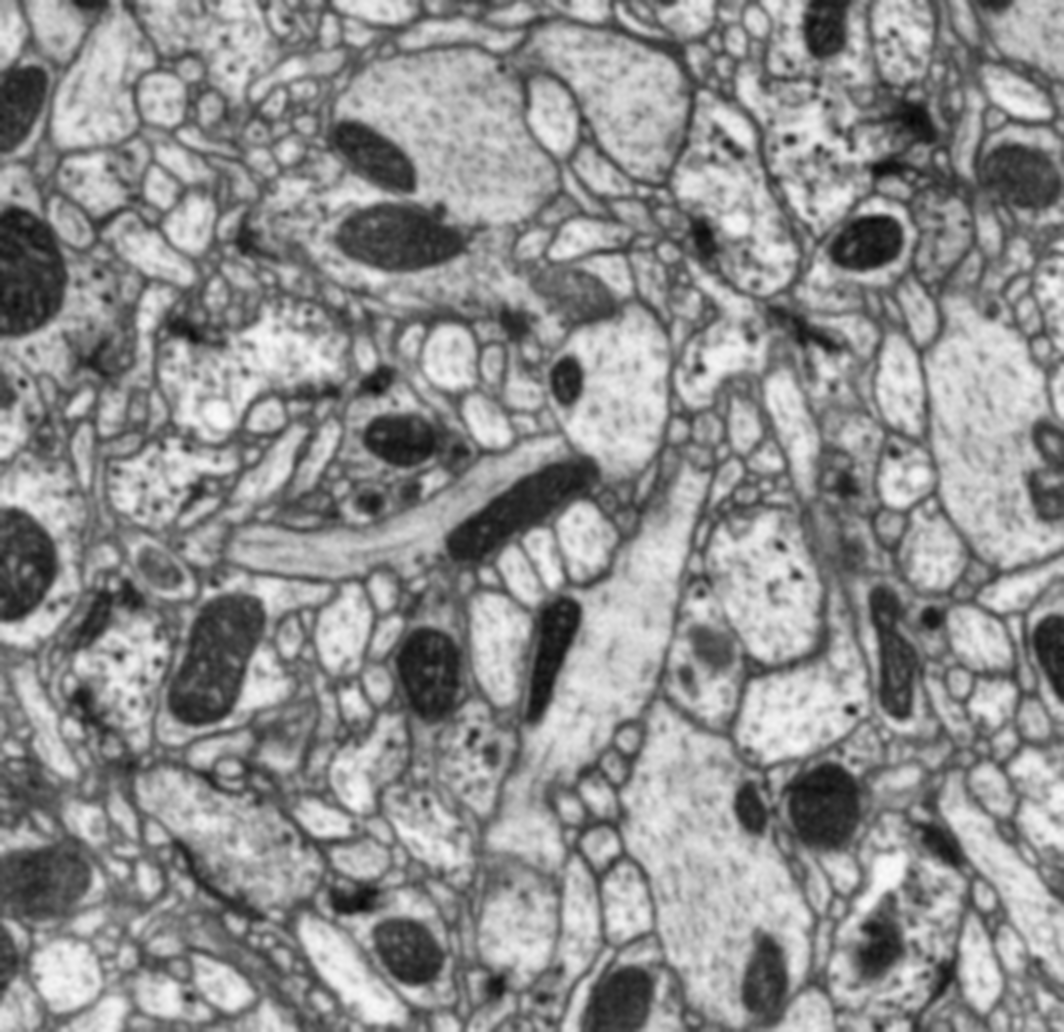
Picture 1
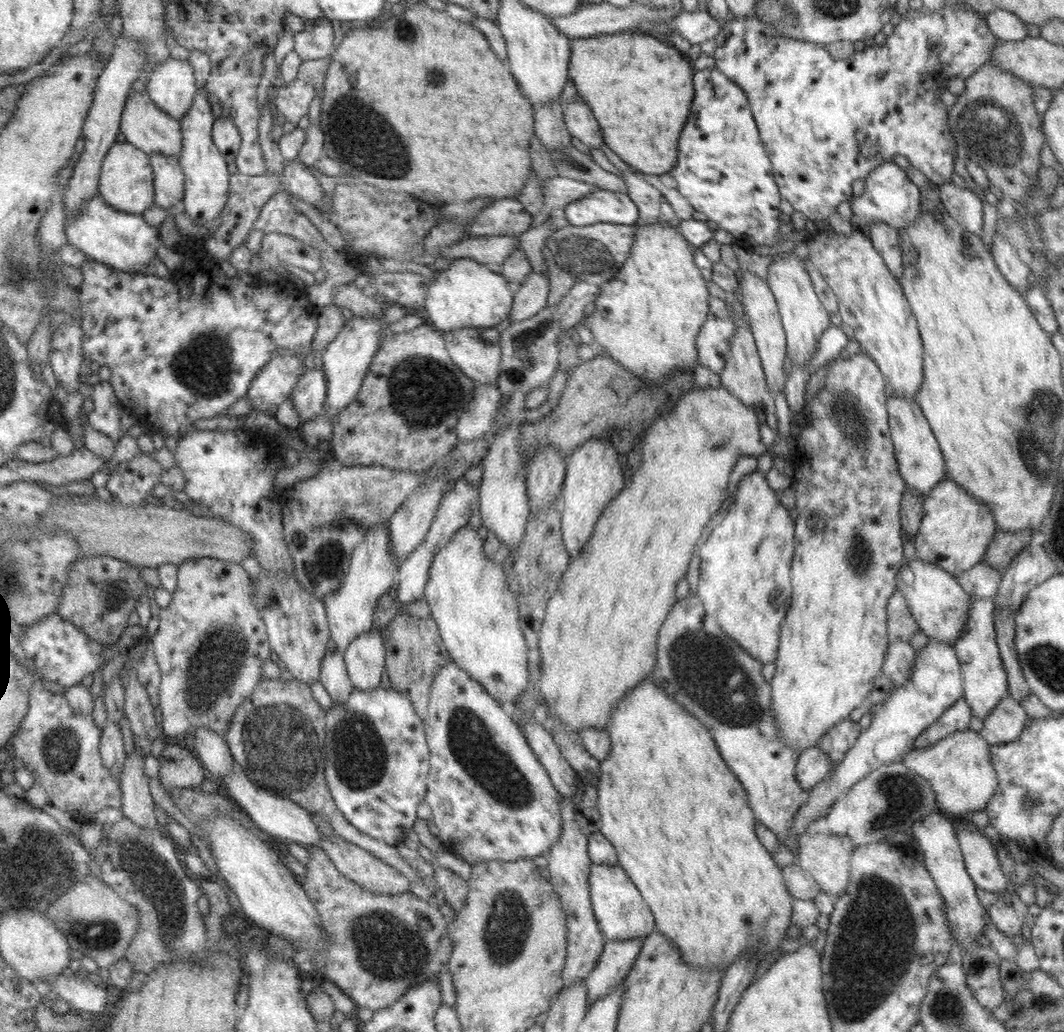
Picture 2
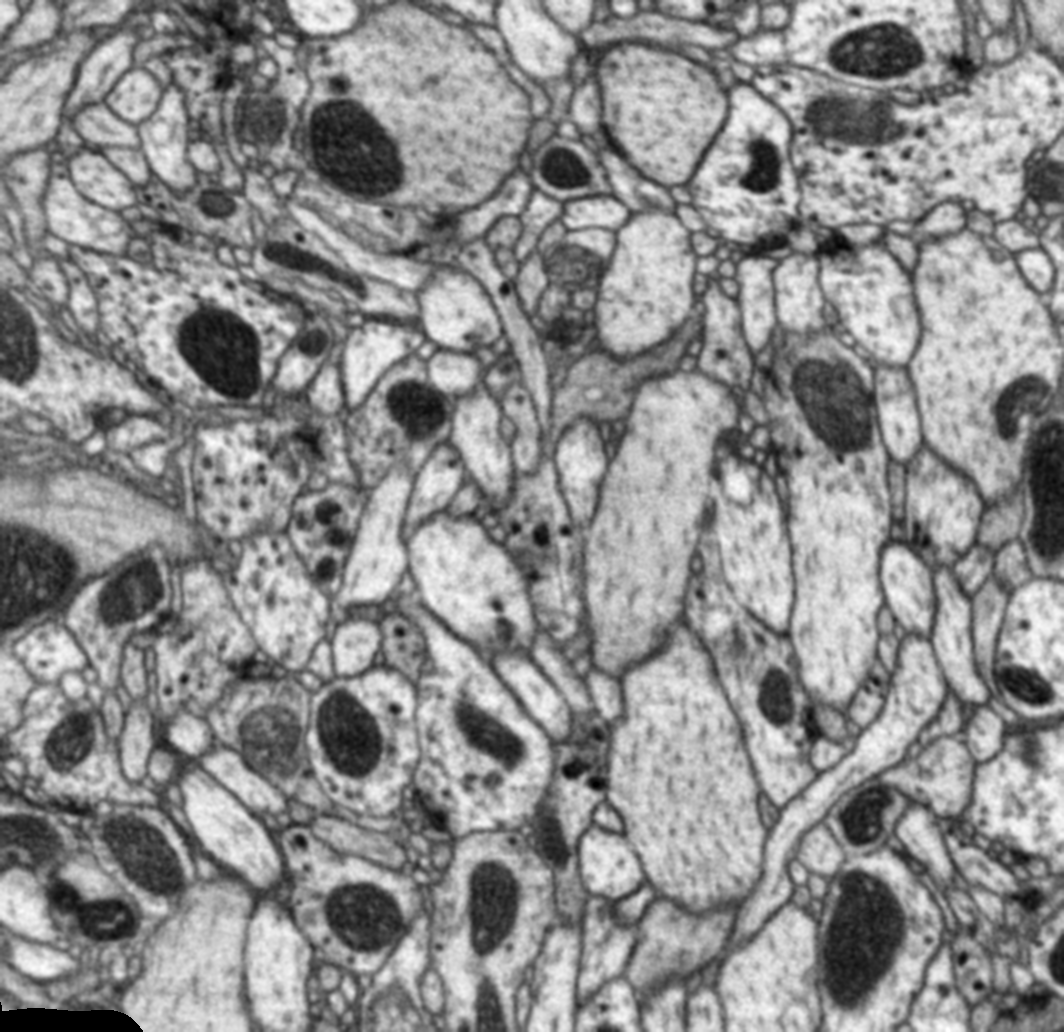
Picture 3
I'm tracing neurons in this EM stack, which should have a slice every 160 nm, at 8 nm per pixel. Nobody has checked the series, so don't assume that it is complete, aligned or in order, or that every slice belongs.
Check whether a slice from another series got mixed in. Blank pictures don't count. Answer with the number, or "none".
none

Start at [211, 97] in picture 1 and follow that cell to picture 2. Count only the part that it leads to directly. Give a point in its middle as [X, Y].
[224, 134]

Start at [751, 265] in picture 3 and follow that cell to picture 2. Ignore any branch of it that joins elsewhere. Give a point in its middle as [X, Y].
[763, 312]

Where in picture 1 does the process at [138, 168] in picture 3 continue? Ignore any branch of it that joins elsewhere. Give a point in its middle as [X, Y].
[162, 191]

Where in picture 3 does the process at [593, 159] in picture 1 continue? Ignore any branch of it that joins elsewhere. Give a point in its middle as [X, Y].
[585, 108]

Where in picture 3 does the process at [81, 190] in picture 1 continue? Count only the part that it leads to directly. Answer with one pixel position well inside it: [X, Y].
[100, 181]

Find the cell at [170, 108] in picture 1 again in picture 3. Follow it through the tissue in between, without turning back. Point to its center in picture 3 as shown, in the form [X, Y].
[136, 98]

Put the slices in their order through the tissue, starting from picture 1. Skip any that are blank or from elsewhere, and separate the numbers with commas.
1, 2, 3

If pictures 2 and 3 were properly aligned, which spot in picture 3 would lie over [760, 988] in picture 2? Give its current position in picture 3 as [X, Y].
[749, 969]

